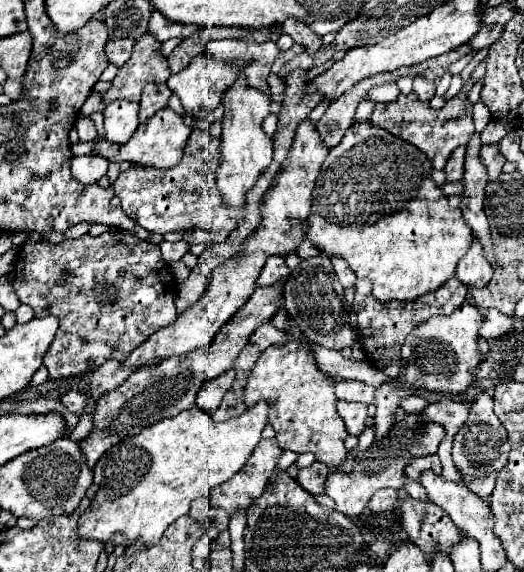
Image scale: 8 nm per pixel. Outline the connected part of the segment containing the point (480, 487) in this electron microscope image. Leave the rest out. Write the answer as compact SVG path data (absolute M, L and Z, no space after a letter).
M491 471L486 477L470 480L466 482L466 485L468 489L471 489L473 493L477 493L479 497L489 499L487 495L492 493L493 487L495 487L495 479L497 479L497 471Z

